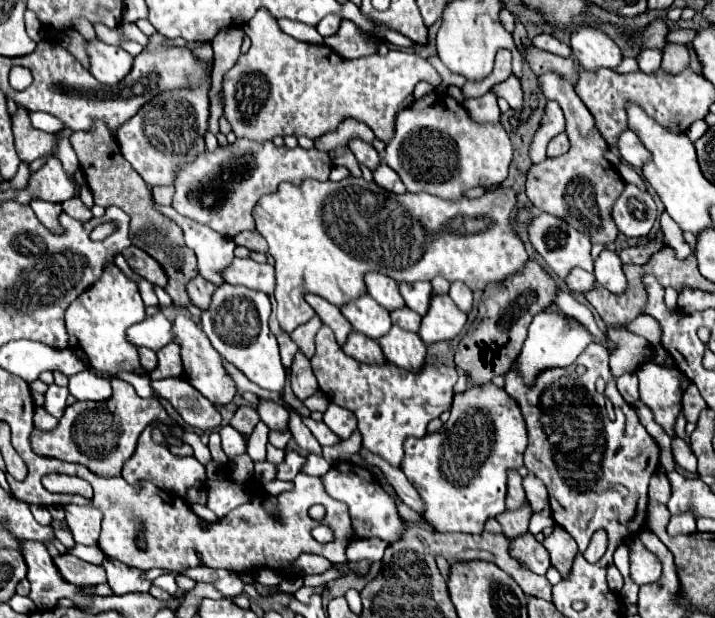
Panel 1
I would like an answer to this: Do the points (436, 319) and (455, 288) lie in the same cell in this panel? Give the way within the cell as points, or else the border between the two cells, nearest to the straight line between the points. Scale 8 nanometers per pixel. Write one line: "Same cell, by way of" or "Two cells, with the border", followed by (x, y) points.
Two cells, with the border (449, 295), (452, 298), (452, 301), (454, 301), (454, 303), (458, 306), (458, 309), (467, 314)

